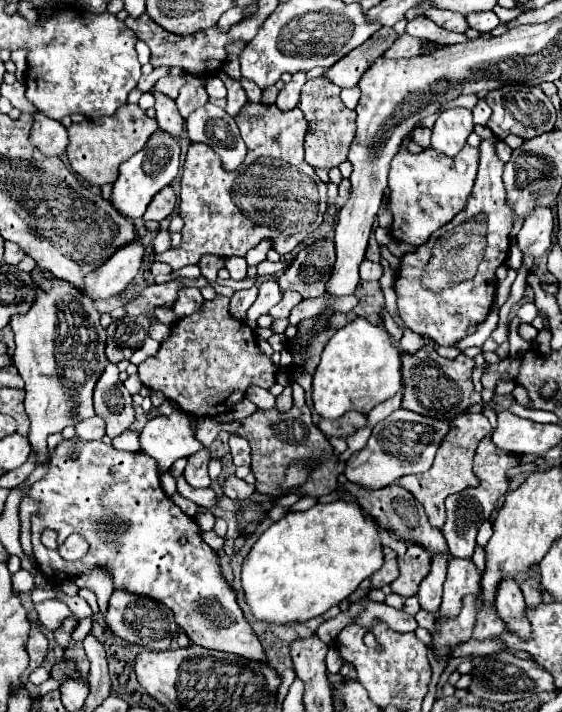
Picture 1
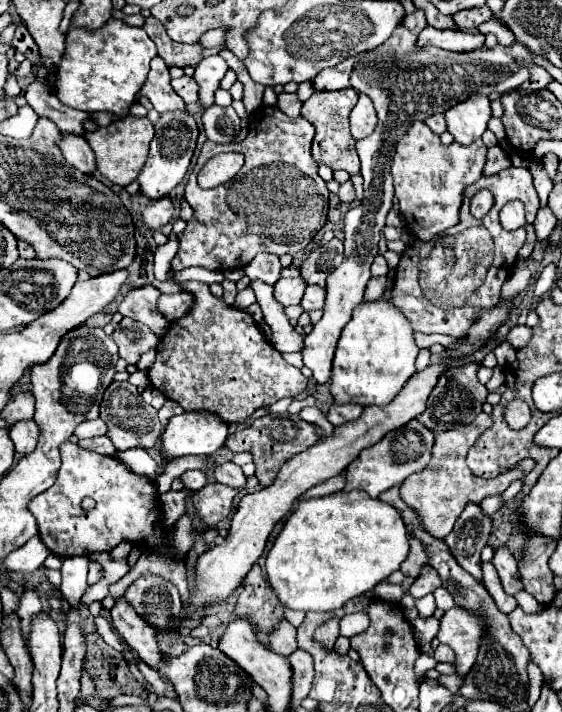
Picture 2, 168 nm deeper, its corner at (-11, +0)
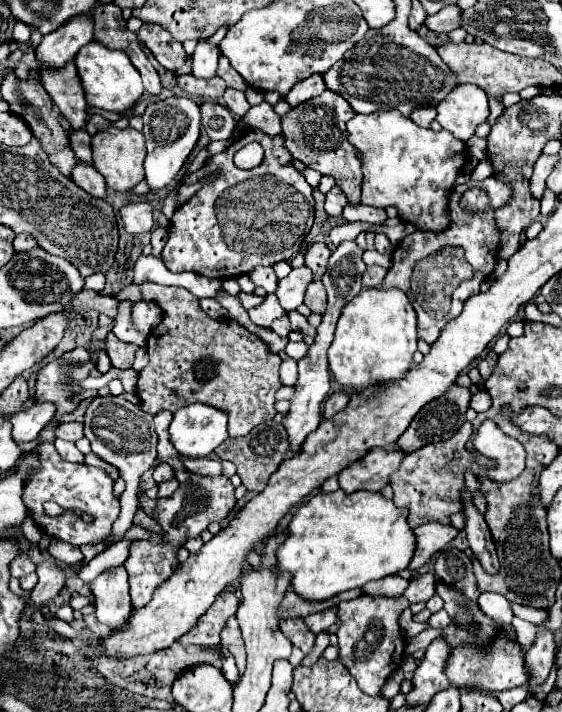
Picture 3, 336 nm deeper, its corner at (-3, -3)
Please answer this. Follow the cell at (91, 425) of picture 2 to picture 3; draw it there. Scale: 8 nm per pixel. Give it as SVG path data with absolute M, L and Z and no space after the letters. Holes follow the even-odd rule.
M64 422L64 424L58 426L56 436L62 438L62 440L76 442L76 440L80 440L84 436L84 424L82 422Z

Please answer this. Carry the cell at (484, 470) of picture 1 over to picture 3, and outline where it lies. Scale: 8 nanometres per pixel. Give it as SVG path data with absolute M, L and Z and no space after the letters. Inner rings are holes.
M448 546L440 552L440 556L436 558L436 576L458 588L460 592L464 592L470 600L478 600L480 590L476 590L476 576L472 572L472 562L470 558L464 554L464 550Z

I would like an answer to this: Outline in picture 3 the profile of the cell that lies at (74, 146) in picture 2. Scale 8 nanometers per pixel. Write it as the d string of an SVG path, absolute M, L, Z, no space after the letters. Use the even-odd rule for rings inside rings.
M76 162L76 168L72 168L72 180L84 188L88 194L96 196L96 198L106 198L106 182L104 176L90 164L84 162Z

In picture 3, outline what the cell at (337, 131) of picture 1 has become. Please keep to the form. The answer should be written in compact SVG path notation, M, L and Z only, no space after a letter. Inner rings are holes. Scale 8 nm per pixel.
M324 90L320 96L292 108L286 116L282 116L282 132L286 138L286 148L296 160L304 162L312 170L318 170L320 174L334 176L348 202L358 204L362 188L362 166L356 158L356 148L348 142L346 136L346 122L352 118L352 114L352 106L340 94Z

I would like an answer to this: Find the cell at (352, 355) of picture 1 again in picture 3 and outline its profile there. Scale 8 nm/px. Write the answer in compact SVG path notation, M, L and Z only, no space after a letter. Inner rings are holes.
M364 288L342 308L342 316L328 350L334 382L346 392L360 392L368 386L402 380L412 368L416 340L416 312L404 292L396 288Z

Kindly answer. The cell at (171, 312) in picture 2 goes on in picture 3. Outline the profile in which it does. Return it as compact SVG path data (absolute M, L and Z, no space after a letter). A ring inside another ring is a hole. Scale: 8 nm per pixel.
M134 302L132 304L132 322L140 332L150 332L164 318L162 308L156 302Z

